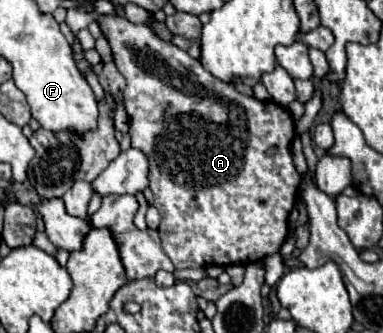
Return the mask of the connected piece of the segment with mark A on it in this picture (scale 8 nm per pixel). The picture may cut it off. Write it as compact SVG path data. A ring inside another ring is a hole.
M104 16L98 24L112 46L118 70L126 78L124 106L130 116L130 140L148 158L150 190L154 192L154 206L162 216L158 226L162 250L172 264L176 268L204 268L212 264L246 266L278 252L286 240L288 214L296 204L300 184L300 174L288 150L294 140L290 112L276 102L258 102L240 94L232 84L220 82L196 58L164 42L144 24L132 24L122 16ZM270 146L278 148L276 156L266 154Z

